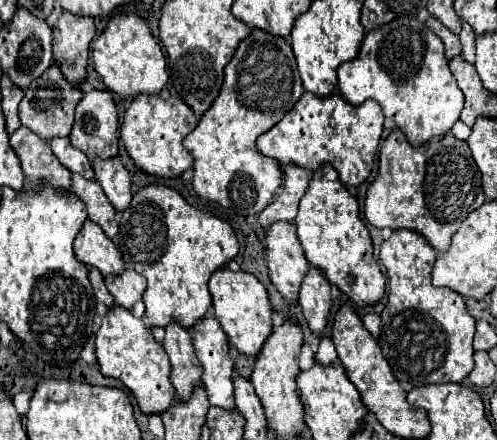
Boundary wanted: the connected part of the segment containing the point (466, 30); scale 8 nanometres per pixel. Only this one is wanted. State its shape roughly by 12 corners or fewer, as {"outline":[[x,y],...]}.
{"outline":[[462,22],[460,42],[462,56],[474,62],[474,32],[468,22]]}

